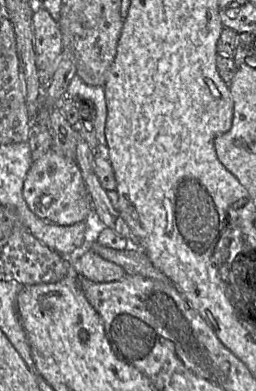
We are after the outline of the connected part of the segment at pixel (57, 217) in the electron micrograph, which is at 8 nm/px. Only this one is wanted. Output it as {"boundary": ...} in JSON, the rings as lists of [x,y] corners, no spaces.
{"boundary":[[[53,148],[32,162],[24,181],[23,196],[37,217],[57,225],[69,226],[81,222],[93,210],[92,199],[78,164]]]}

